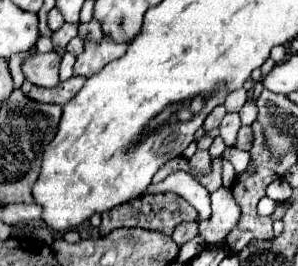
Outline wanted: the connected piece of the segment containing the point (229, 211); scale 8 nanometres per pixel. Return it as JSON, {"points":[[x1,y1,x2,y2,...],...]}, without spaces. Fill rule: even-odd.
{"points":[[220,187,210,195,212,199,212,215,208,219,198,221,200,235,204,237,206,243,224,243,226,235,236,227,240,221,240,207,234,201,230,189]]}

